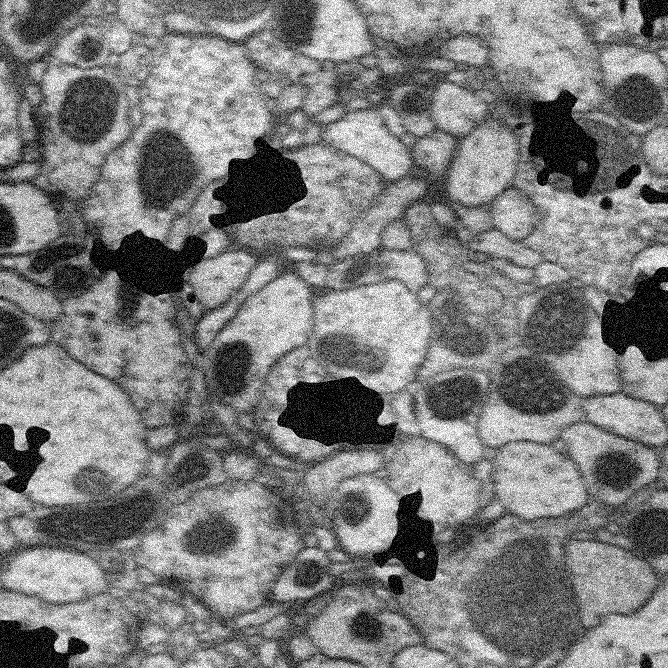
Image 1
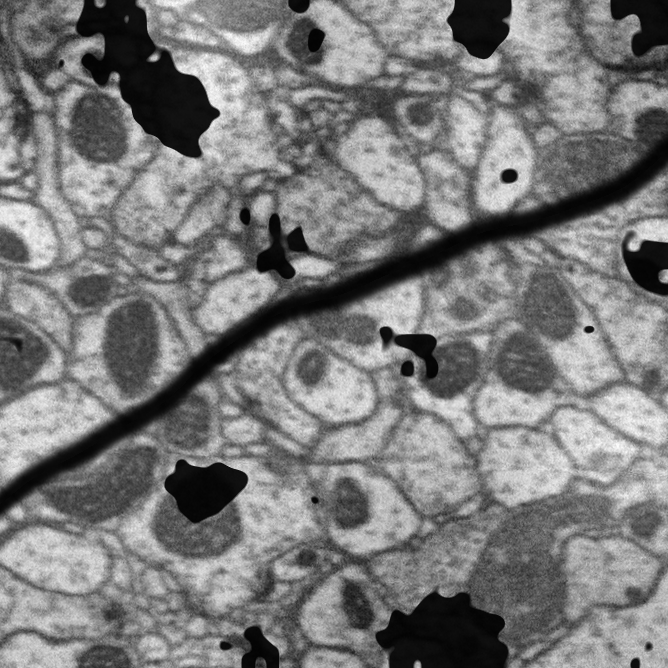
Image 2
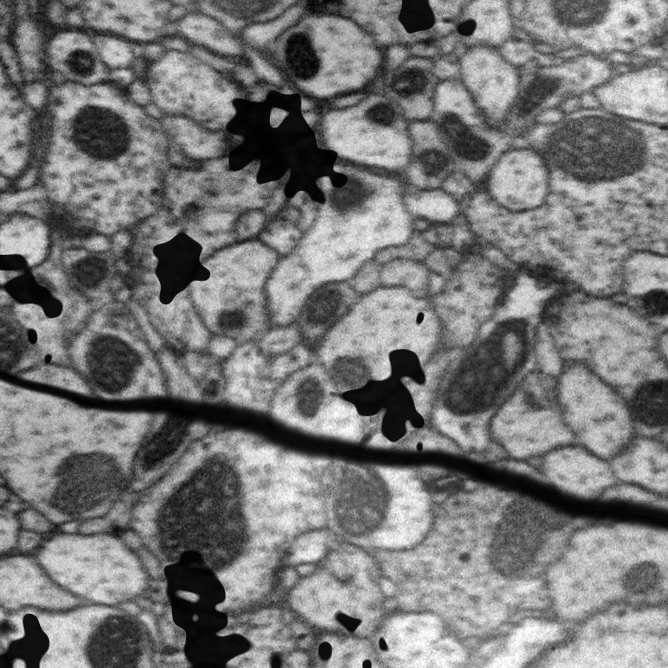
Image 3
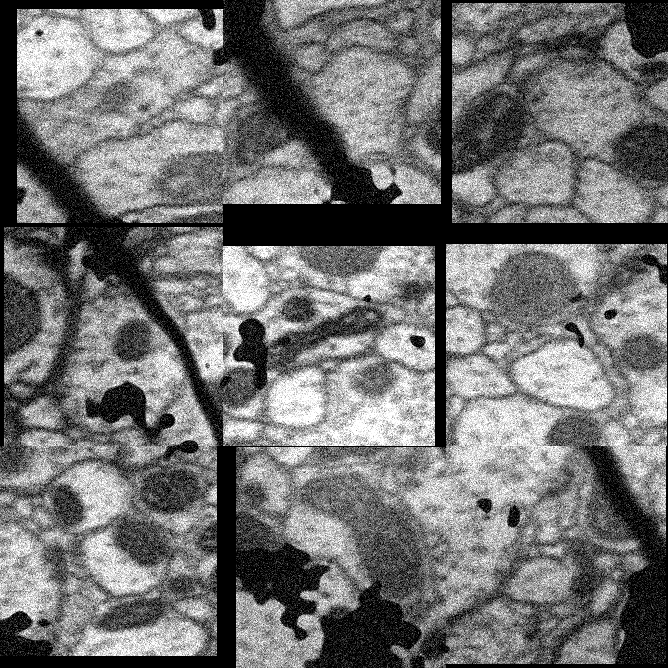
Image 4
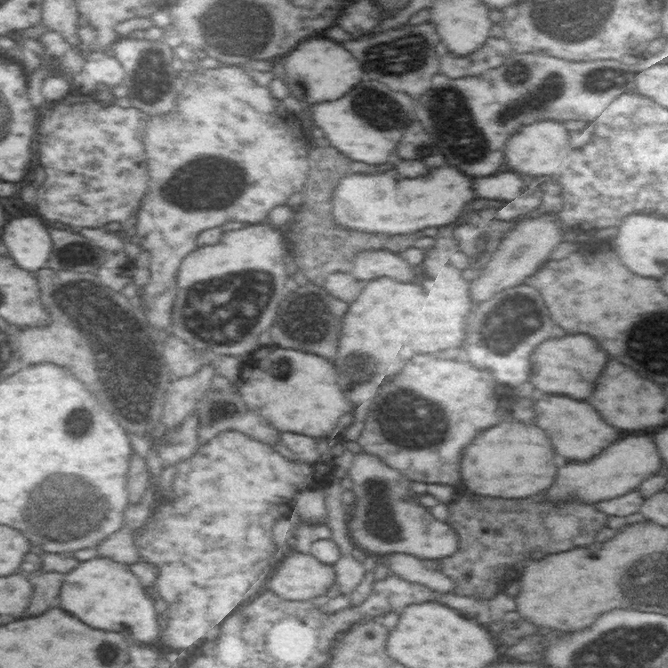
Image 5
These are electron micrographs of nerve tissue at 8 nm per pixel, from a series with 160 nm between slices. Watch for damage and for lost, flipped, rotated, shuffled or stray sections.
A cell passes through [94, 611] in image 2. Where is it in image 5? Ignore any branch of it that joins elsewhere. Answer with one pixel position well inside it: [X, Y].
[10, 597]

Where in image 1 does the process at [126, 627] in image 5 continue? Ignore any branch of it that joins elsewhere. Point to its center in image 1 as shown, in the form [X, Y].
[55, 575]

